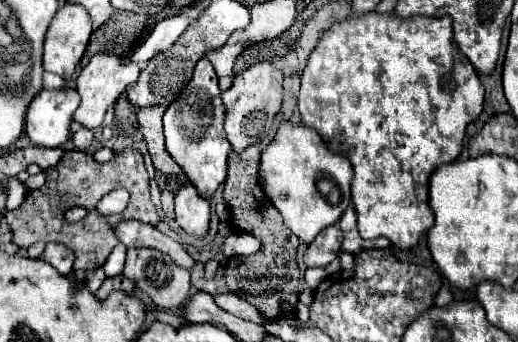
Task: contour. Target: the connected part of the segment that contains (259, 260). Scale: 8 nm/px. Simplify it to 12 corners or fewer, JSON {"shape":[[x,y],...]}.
{"shape":[[260,146],[228,154],[234,232],[260,250],[224,266],[264,320],[294,316],[298,238],[258,184]]}

